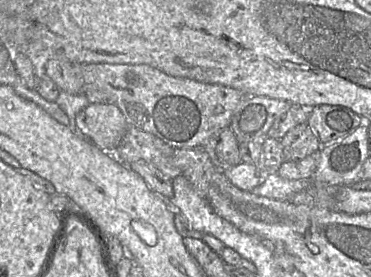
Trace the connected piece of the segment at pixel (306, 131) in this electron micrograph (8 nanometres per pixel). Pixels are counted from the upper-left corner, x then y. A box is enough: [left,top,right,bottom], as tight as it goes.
[280,122,322,161]

